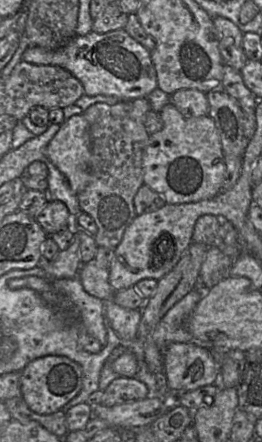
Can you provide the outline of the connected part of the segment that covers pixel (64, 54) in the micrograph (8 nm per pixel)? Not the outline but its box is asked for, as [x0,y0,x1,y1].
[22,29,157,100]

